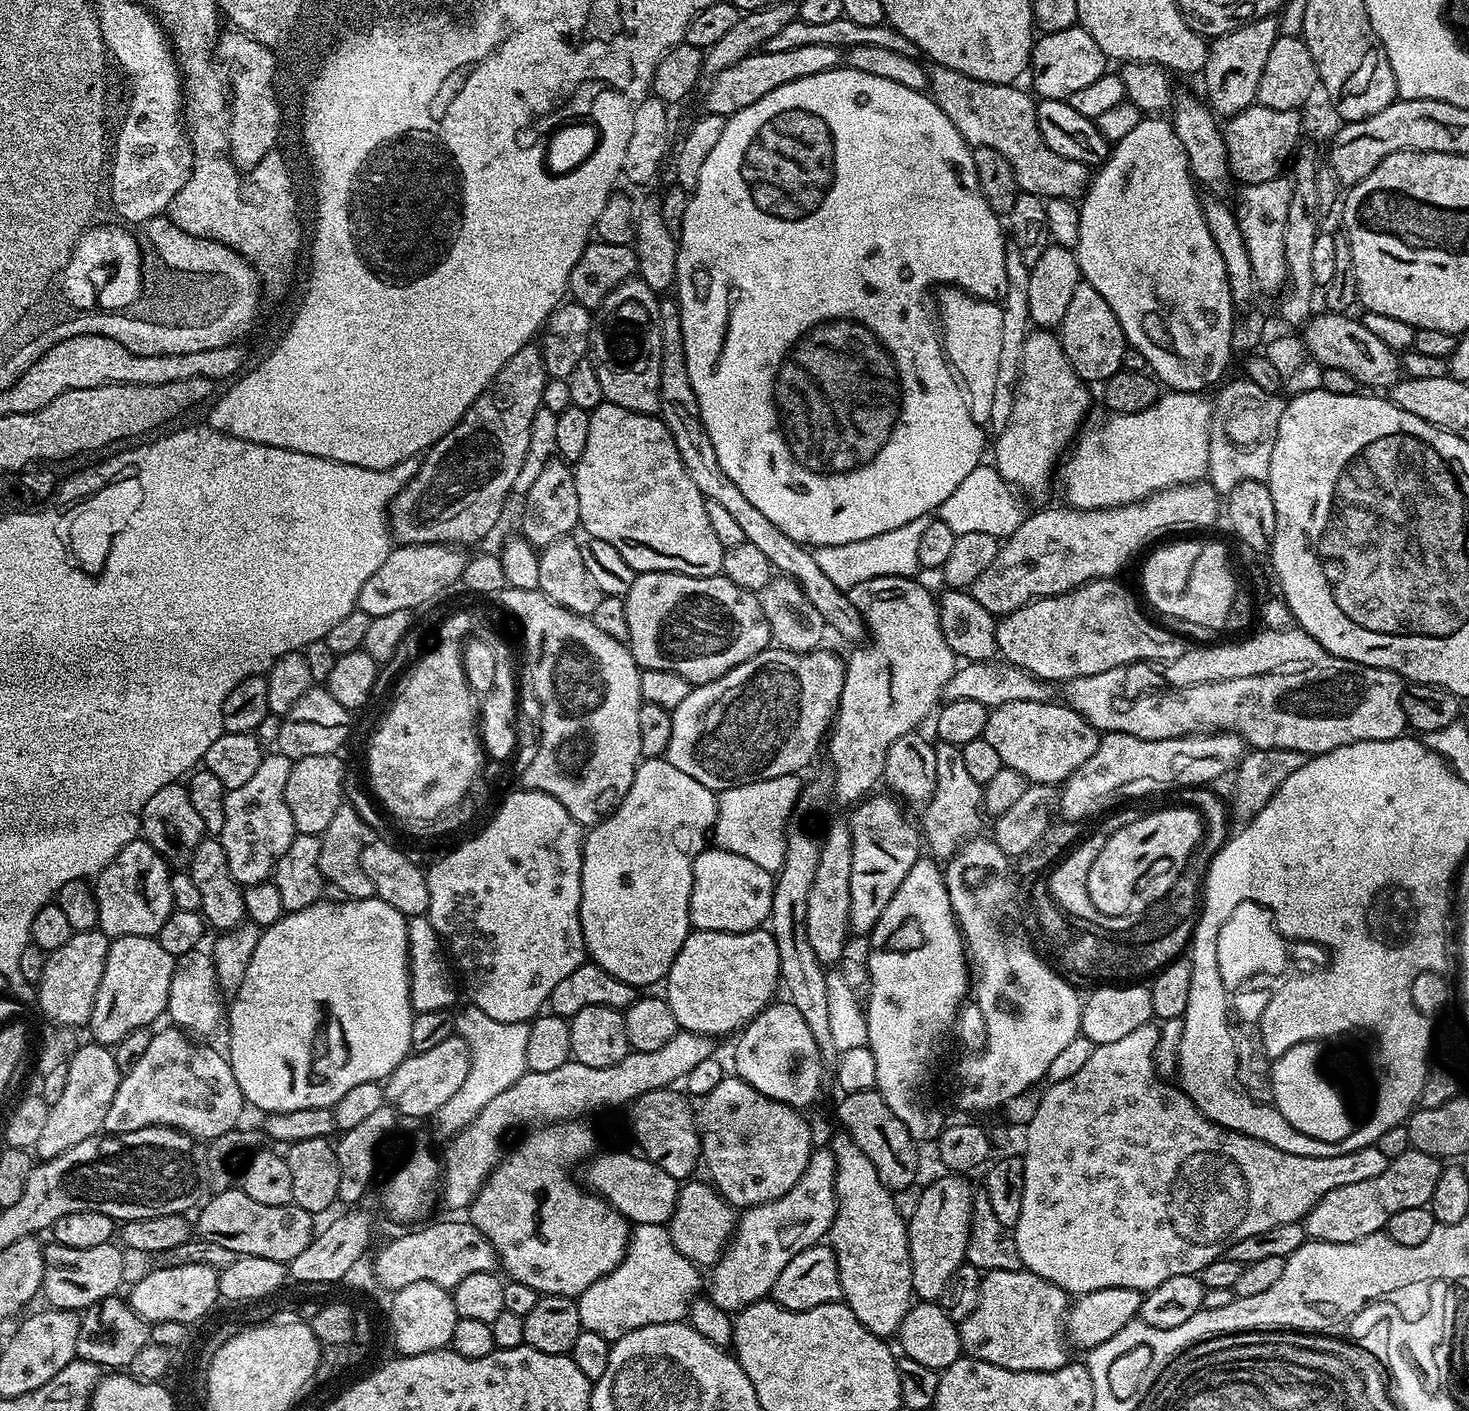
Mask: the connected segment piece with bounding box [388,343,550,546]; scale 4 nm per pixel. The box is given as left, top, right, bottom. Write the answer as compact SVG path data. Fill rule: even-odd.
M535 343L522 346L498 370L464 419L428 449L420 469L415 469L405 488L392 499L388 522L391 535L400 544L469 546L495 530L504 503L513 495L518 470L522 470L530 446L530 426L542 407L543 388L549 379Z

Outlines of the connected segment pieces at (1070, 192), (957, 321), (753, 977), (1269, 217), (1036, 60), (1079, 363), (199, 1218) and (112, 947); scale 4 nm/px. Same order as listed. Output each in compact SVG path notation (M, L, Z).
M929 63L926 71L930 95L942 114L954 122L954 130L958 130L958 134L962 134L962 138L973 149L990 147L1004 155L1016 173L1016 185L1020 192L1043 198L1061 196L1079 201L1088 191L1089 165L1062 158L1062 154L1054 154L1054 150L1046 146L1038 130L1037 101L1027 91L1024 93L1016 88L1020 86L1015 83L991 84L975 80L958 70L950 70L950 66L945 64Z
M951 286L943 287L939 292L938 318L942 320L940 336L943 353L957 372L955 375L965 393L971 420L981 426L987 425L991 407L994 406L1002 354L1002 306L995 301L977 300L967 292Z
M689 931L686 942L682 942L682 950L678 950L678 958L670 966L666 977L666 999L670 1010L674 1010L677 1025L683 1031L697 1032L703 1036L721 1038L727 1032L739 1033L744 1025L758 1015L762 1009L773 1003L772 996L781 987L780 959L778 946L774 942L771 931L755 932L702 932Z
M1287 175L1275 176L1270 182L1245 184L1239 189L1240 197L1234 203L1236 219L1240 221L1242 238L1246 238L1246 254L1250 254L1250 266L1254 266L1254 278L1261 293L1276 292L1287 285L1288 267L1286 250L1282 250L1282 234L1286 226L1286 214L1290 214L1292 181Z
M1079 26L1043 33L1033 43L1030 61L1033 88L1031 91L1040 100L1068 101L1070 94L1090 86L1090 82L1102 78L1105 71L1106 57L1102 54L1102 50L1098 50L1098 42L1094 42L1094 38L1090 38L1090 34L1086 34L1086 30Z
M1083 282L1074 290L1070 297L1070 307L1066 309L1066 318L1062 318L1058 329L1060 345L1074 370L1085 382L1103 382L1115 372L1123 369L1122 354L1130 346L1124 339L1124 331L1114 318L1114 310L1110 310L1106 298L1094 290L1094 286Z
M239 1186L209 1195L199 1205L195 1216L194 1232L199 1239L206 1242L218 1242L218 1246L226 1246L226 1250L236 1253L237 1256L274 1258L274 1262L282 1262L286 1266L291 1265L292 1260L298 1258L298 1254L302 1254L302 1250L306 1250L306 1246L310 1246L314 1235L313 1213L302 1210L302 1206L298 1206L294 1202L286 1206L266 1206L262 1202L254 1202L254 1198L250 1198L250 1194L246 1194L244 1189Z
M155 936L115 937L108 946L106 970L102 970L102 982L87 1023L92 1028L91 1039L97 1044L115 1046L130 1030L155 1025L155 1020L168 1011L170 978L175 965L174 957L162 950Z

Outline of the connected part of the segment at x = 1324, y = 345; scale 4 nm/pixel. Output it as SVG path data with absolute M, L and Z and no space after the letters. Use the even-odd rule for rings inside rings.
M1324 310L1321 313L1321 316L1313 315L1302 328L1302 343L1320 365L1346 370L1346 374L1356 379L1357 385L1364 387L1365 384L1368 390L1388 390L1401 379L1400 356L1390 350L1386 342L1381 342L1371 330L1366 330L1363 322L1359 319L1351 320L1351 315L1339 312Z

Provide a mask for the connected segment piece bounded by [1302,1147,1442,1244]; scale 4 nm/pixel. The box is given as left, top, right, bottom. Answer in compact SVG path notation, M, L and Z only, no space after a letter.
M1410 1147L1400 1157L1389 1159L1386 1170L1382 1170L1378 1178L1365 1178L1363 1182L1330 1190L1330 1194L1319 1200L1304 1217L1305 1233L1313 1240L1345 1244L1358 1242L1370 1234L1387 1229L1390 1218L1398 1214L1398 1210L1431 1205L1441 1167L1437 1157Z

